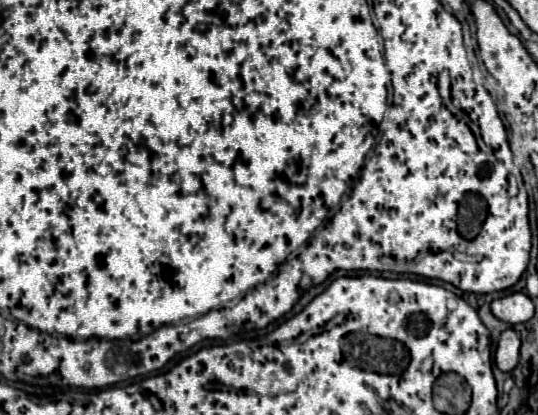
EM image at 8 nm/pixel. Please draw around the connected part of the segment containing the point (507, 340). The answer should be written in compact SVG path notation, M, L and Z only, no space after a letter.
M506 329L502 335L500 335L500 341L498 341L498 349L496 349L496 367L504 373L510 373L518 361L520 361L520 335L514 331L514 329Z

